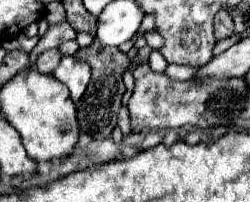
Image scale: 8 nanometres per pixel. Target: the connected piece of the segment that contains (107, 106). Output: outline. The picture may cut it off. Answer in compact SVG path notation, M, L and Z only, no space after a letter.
M95 40L89 48L81 48L75 56L87 60L93 68L93 76L91 76L91 82L87 86L87 92L77 102L79 128L81 128L81 132L89 134L91 138L97 138L97 140L109 138L111 130L117 126L117 110L121 108L121 96L125 92L125 86L121 82L121 74L129 68L131 62L129 62L127 54L123 54L118 47L101 46L99 40Z

